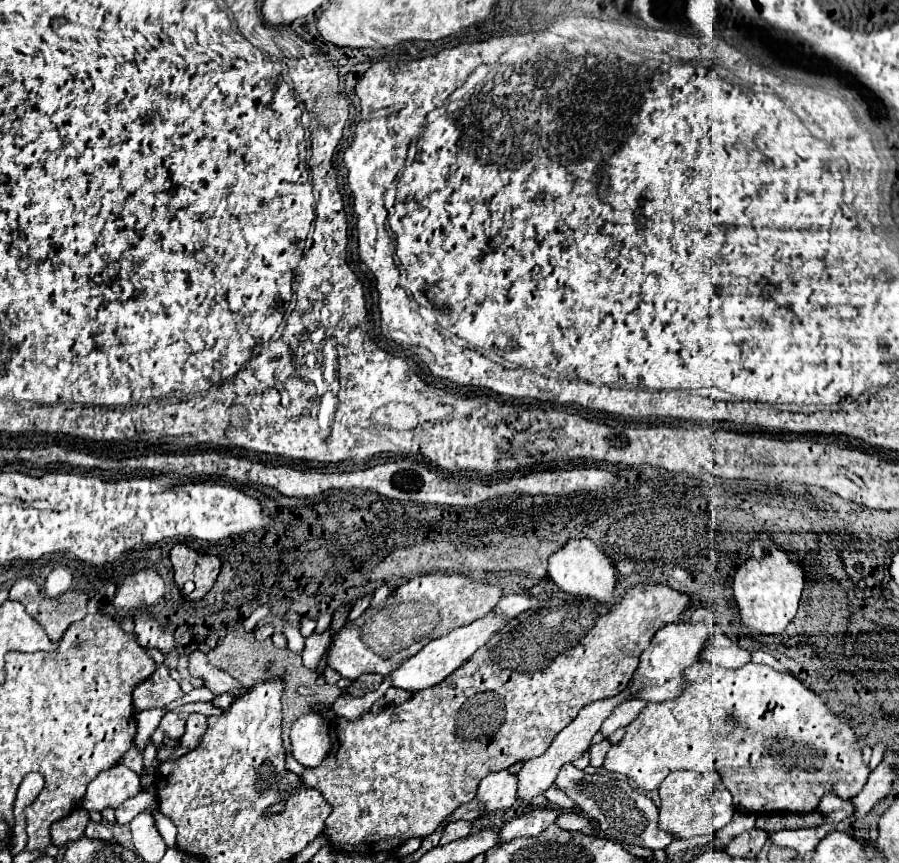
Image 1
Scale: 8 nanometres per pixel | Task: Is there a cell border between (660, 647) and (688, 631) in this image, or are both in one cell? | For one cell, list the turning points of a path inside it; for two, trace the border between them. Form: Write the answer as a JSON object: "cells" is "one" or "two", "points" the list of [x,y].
{"cells":"one","points":[[674,639]]}

